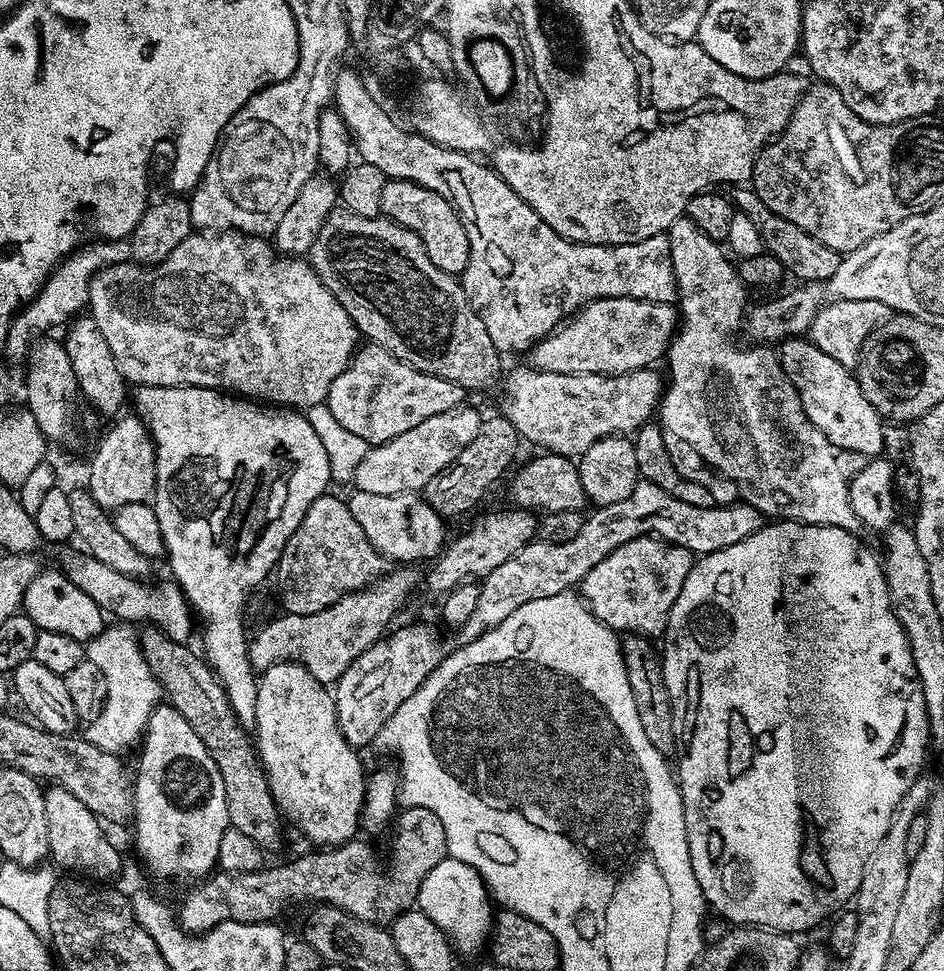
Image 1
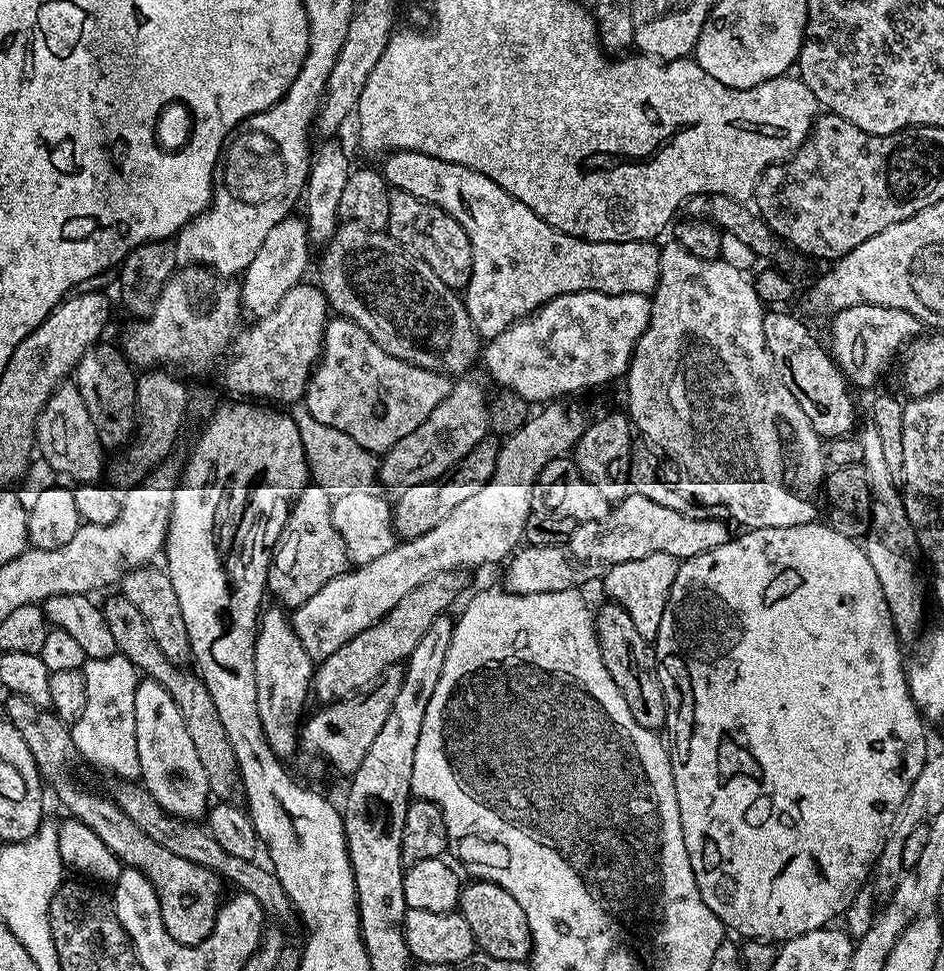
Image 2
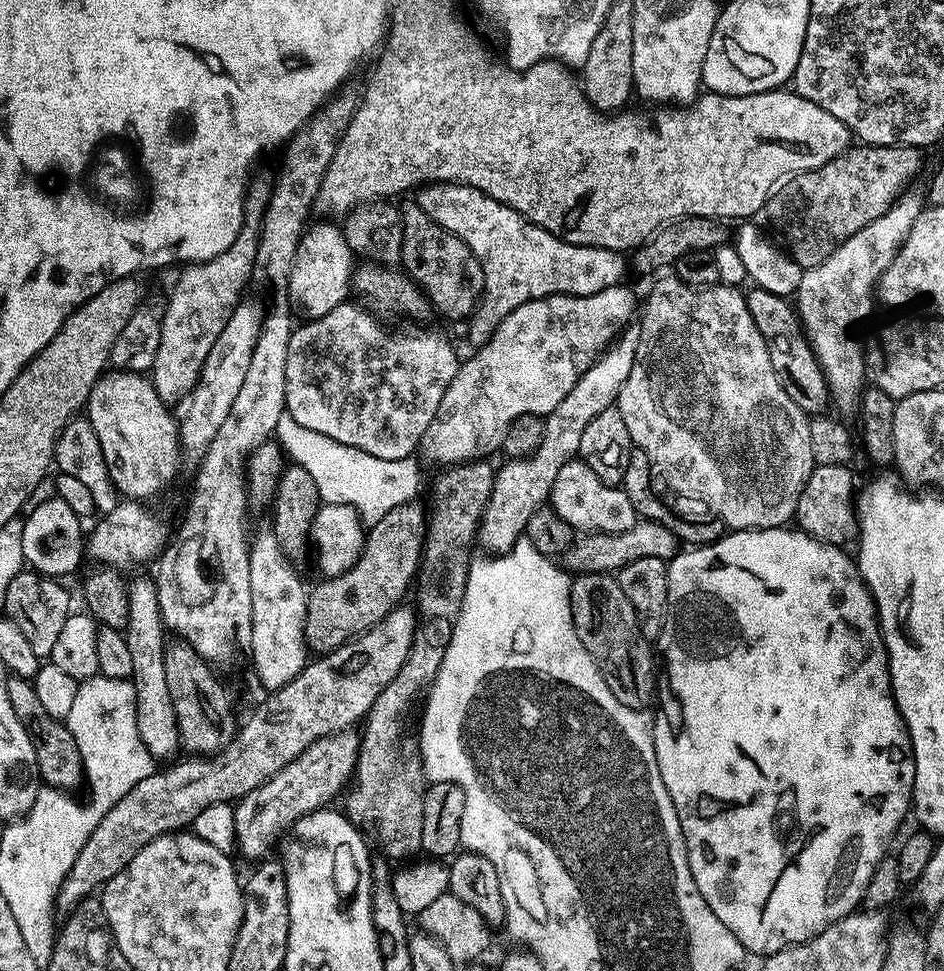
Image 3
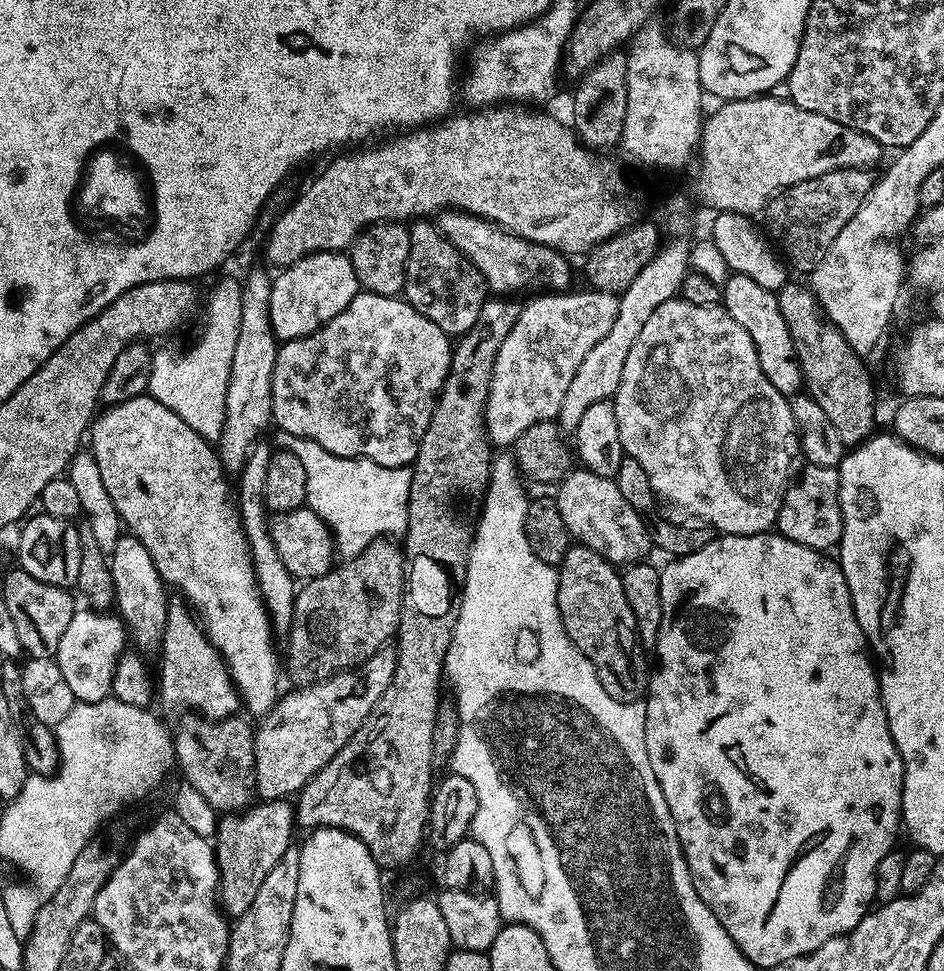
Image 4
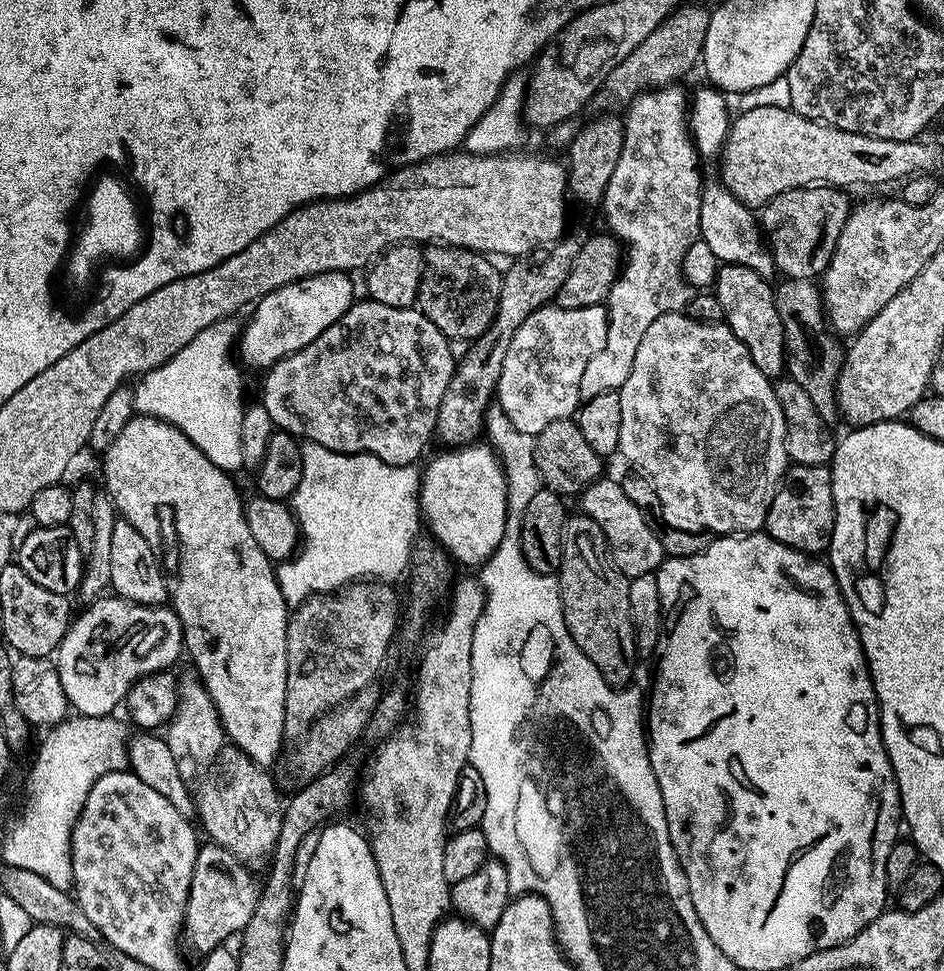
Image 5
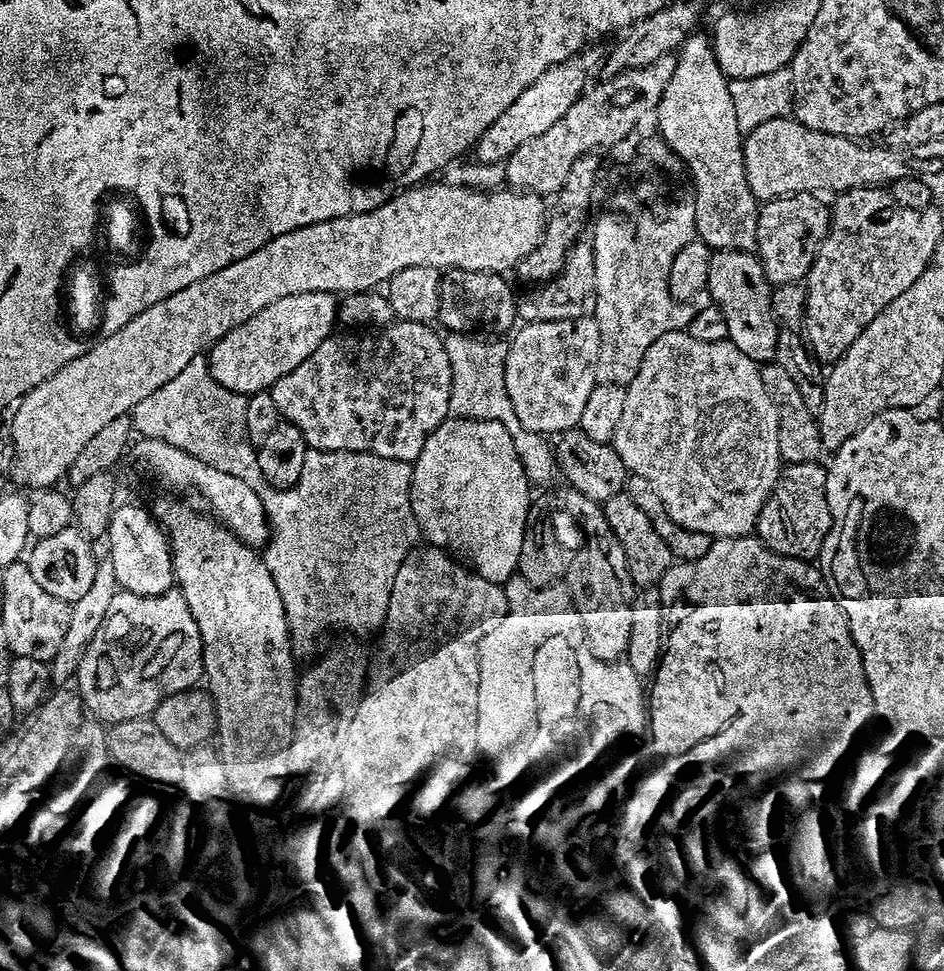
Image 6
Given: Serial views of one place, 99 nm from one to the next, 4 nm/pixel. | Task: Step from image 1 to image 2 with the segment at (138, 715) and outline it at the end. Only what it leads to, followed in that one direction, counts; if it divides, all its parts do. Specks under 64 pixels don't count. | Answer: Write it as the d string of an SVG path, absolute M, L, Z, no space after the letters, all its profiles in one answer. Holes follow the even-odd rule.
M117 654L101 660L85 659L82 671L86 678L86 708L82 710L82 718L71 725L74 746L94 767L121 776L121 781L135 781L140 775L134 718L138 669Z

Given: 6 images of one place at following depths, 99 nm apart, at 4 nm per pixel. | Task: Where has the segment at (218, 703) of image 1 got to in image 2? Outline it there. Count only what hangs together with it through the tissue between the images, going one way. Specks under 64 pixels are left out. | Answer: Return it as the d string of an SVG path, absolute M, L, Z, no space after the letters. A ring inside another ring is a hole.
M115 594L108 601L103 601L102 607L106 626L110 626L110 634L114 634L116 651L137 669L147 679L158 682L178 706L182 718L186 722L186 730L190 730L190 738L194 742L194 750L198 750L198 758L202 758L202 766L206 766L208 786L213 797L228 802L232 795L239 793L242 788L240 767L230 746L230 738L226 736L226 729L222 726L222 718L218 716L218 706L214 706L214 698L210 698L210 690L195 671L187 672L187 667L172 664L162 650L158 650L158 642L150 634L150 626L146 626L146 618L130 606L130 602L123 594Z

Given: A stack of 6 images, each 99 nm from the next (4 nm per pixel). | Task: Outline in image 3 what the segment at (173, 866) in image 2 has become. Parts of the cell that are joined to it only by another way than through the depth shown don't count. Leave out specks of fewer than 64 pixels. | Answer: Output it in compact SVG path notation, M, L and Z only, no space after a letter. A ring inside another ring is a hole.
M9 675L8 693L10 694L10 706L14 706L14 714L22 722L22 726L30 734L32 745L34 746L34 758L36 759L36 775L47 787L53 790L76 790L85 783L84 763L82 754L78 750L78 742L74 742L74 734L70 734L67 723L62 720L55 720L42 707L42 702L38 702L38 694L34 694L34 686L30 680L23 680L20 676Z

